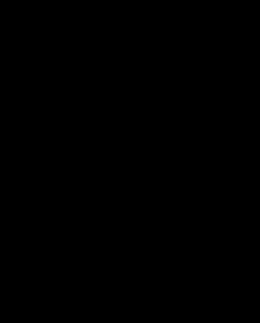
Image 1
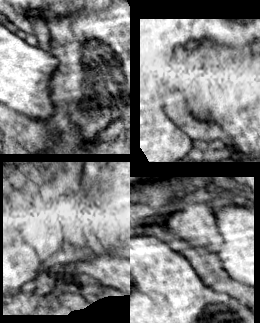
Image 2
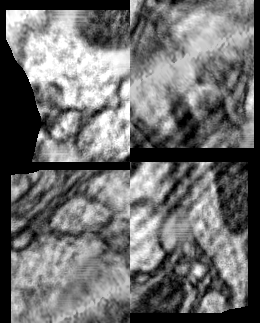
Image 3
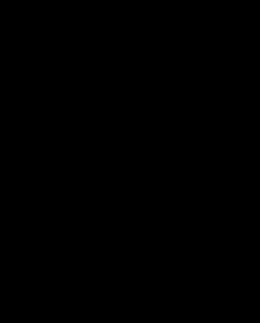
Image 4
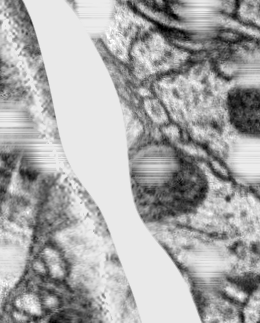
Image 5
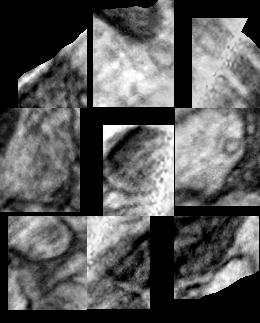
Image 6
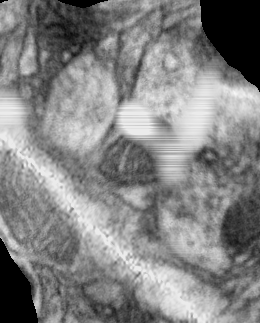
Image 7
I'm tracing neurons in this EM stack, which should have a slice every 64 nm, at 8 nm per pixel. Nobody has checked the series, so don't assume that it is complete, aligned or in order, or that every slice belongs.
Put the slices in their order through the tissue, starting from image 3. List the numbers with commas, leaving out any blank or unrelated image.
3, 5, 7, 6, 2

